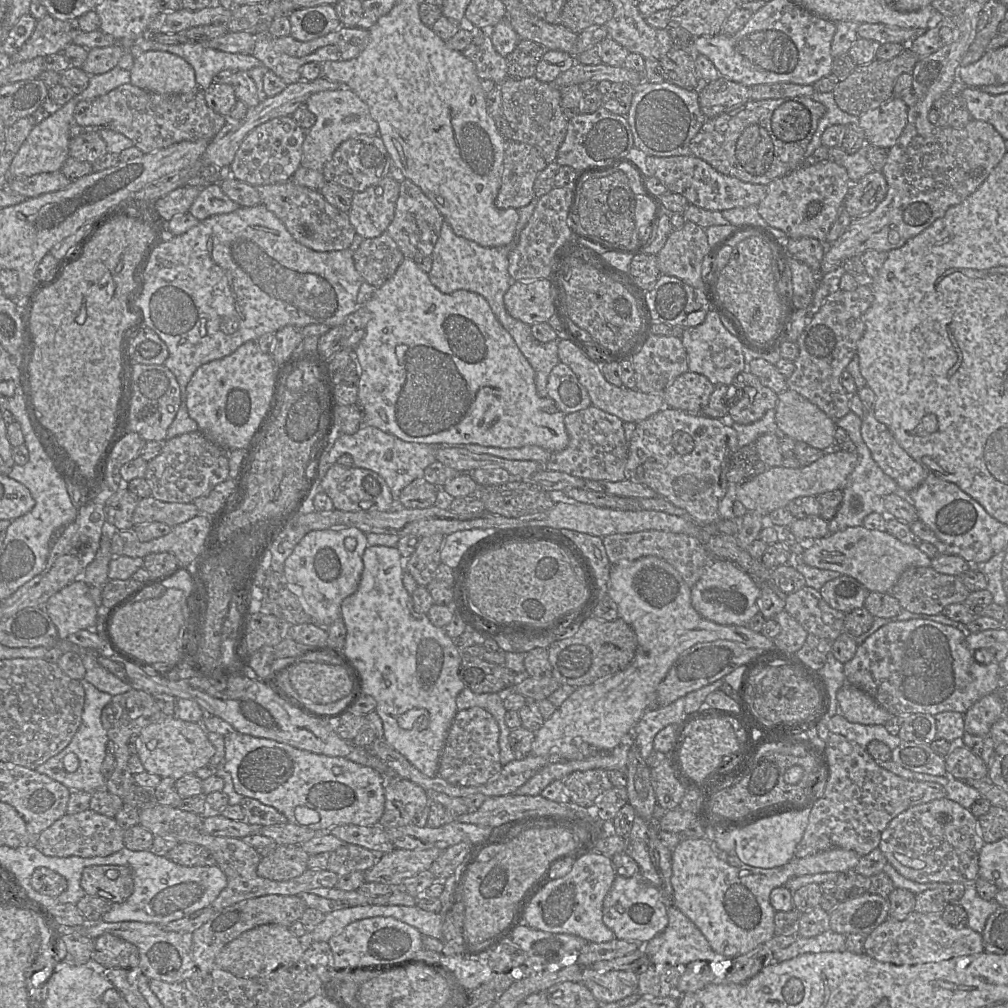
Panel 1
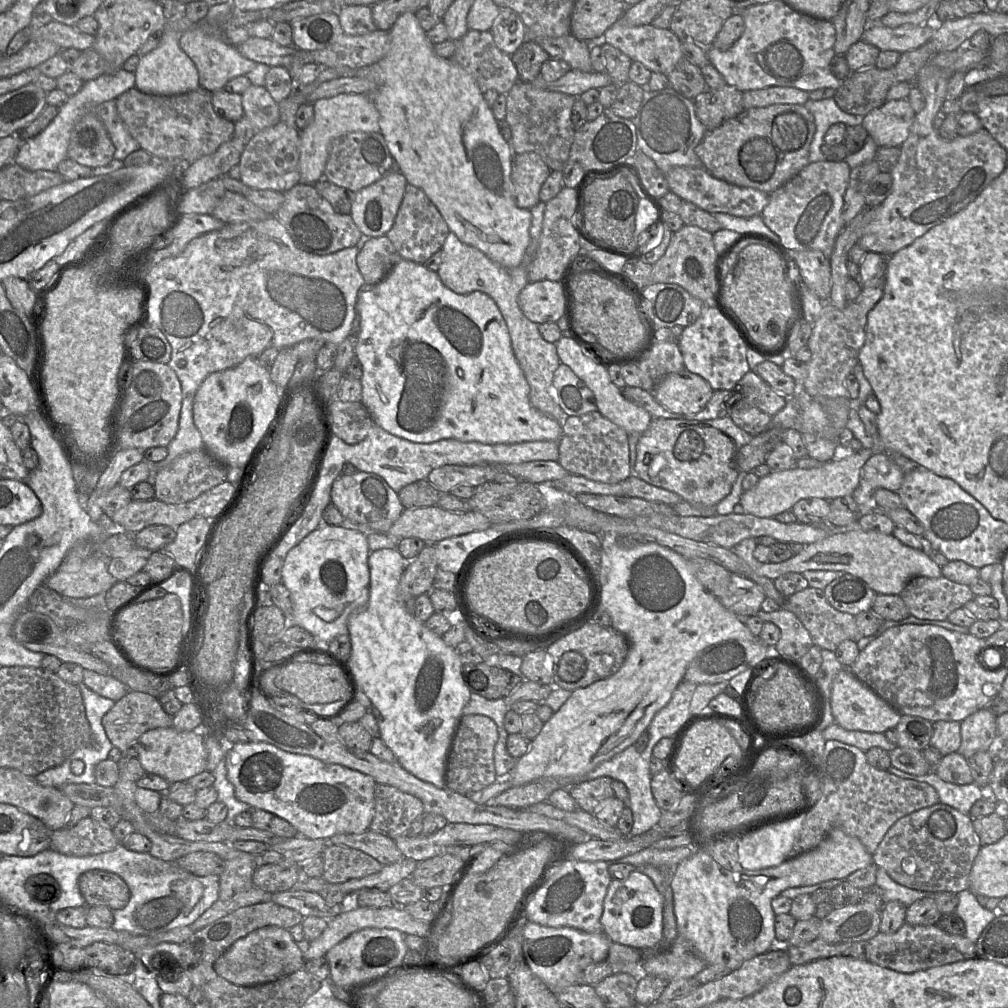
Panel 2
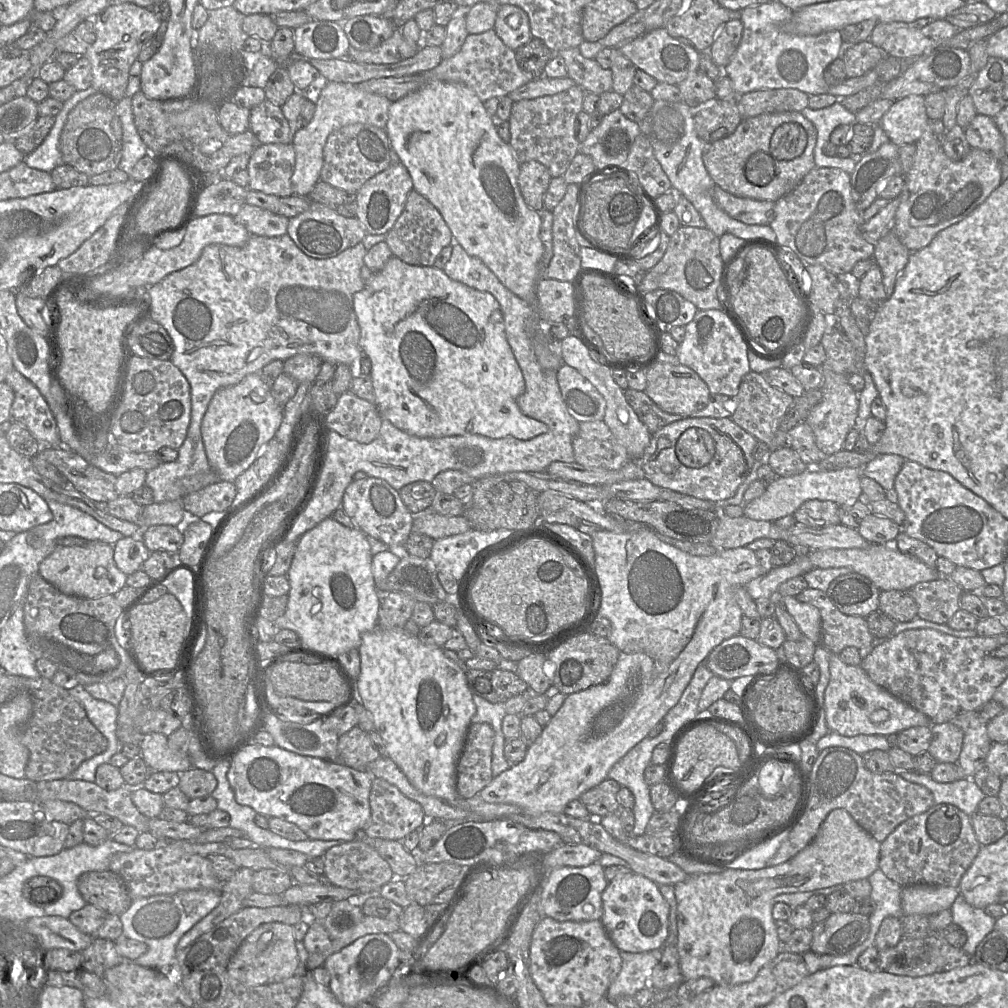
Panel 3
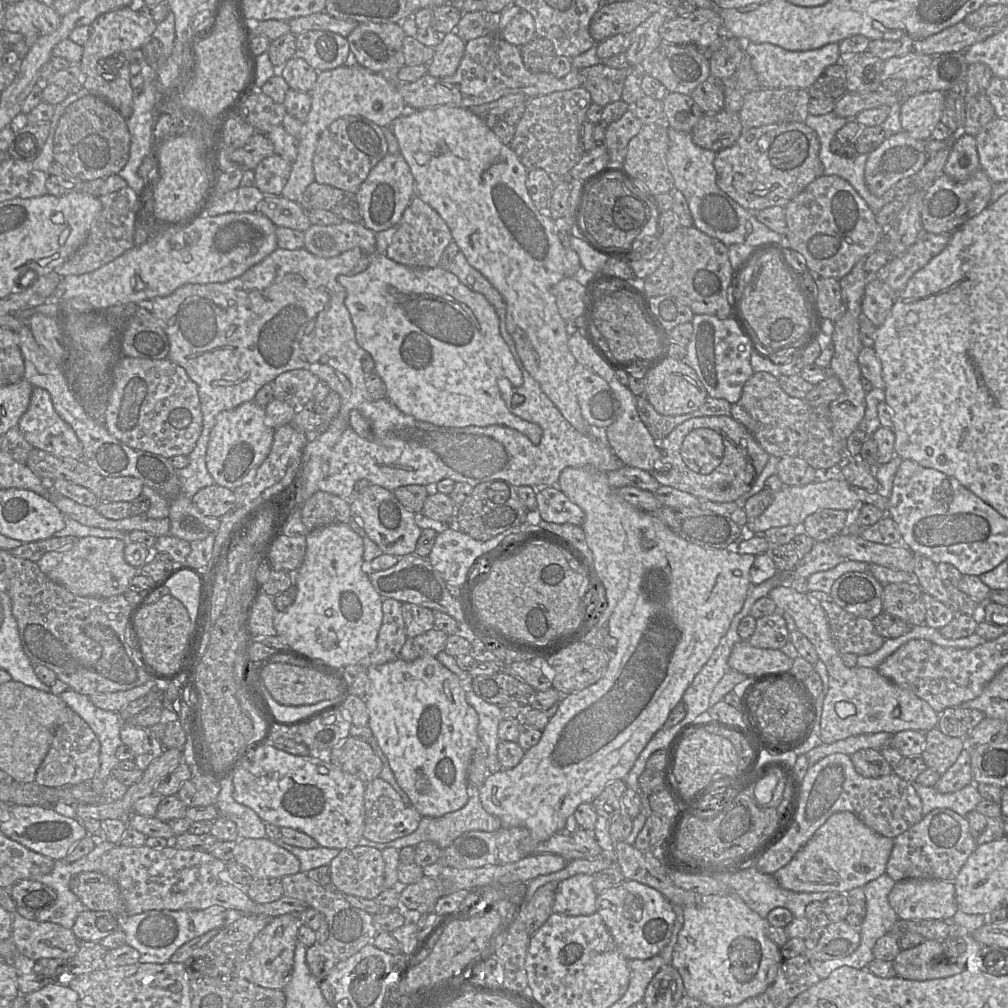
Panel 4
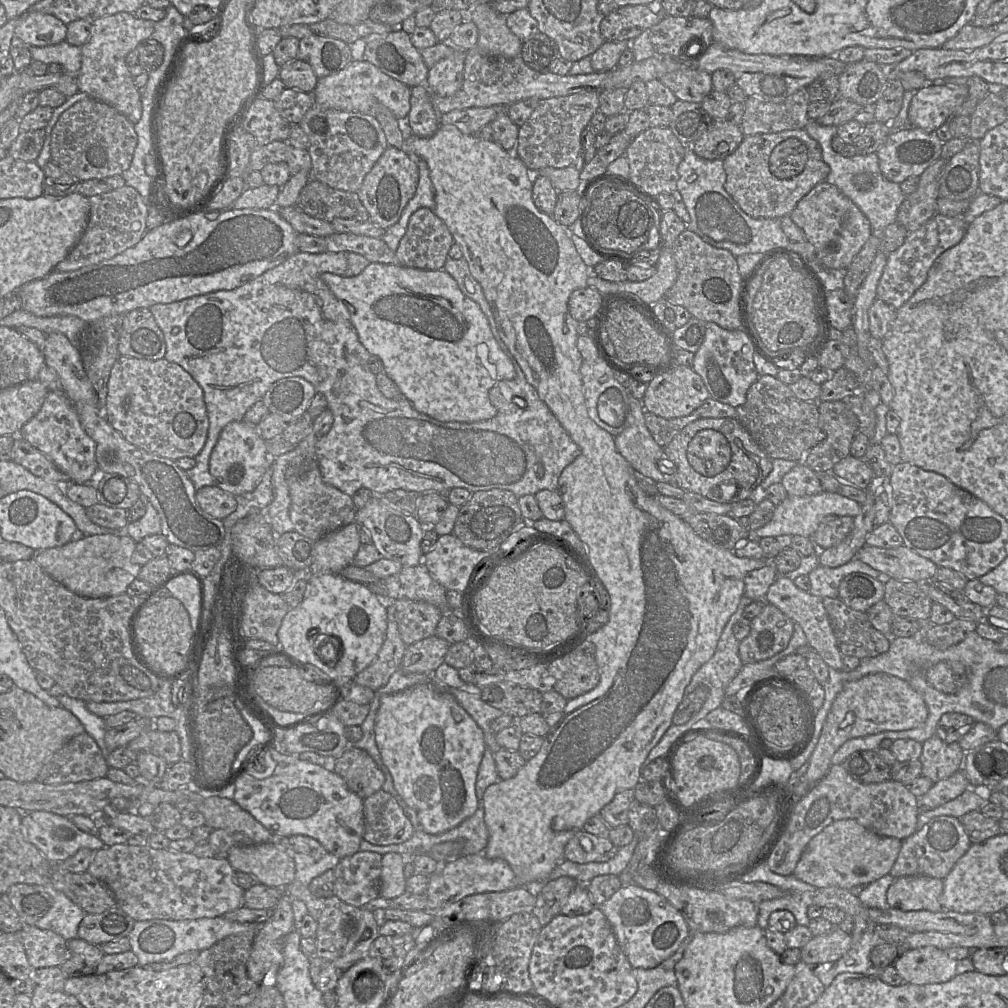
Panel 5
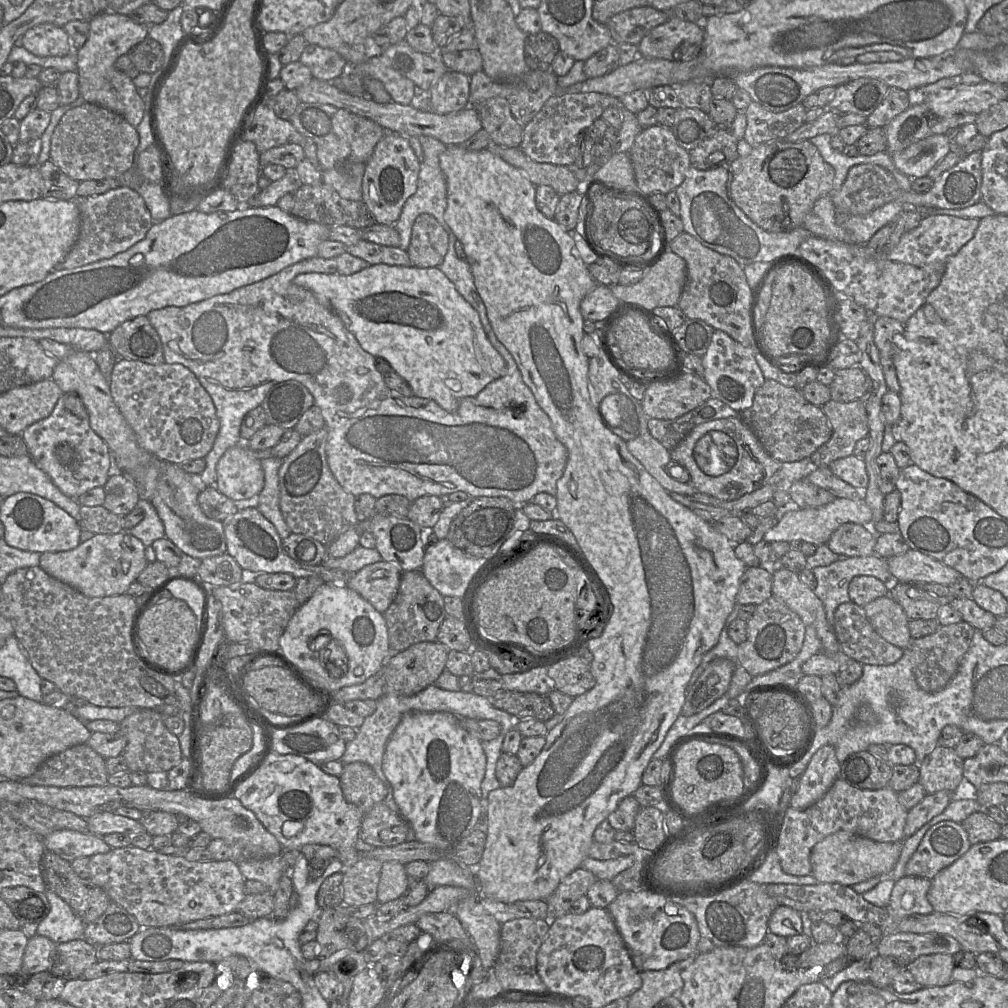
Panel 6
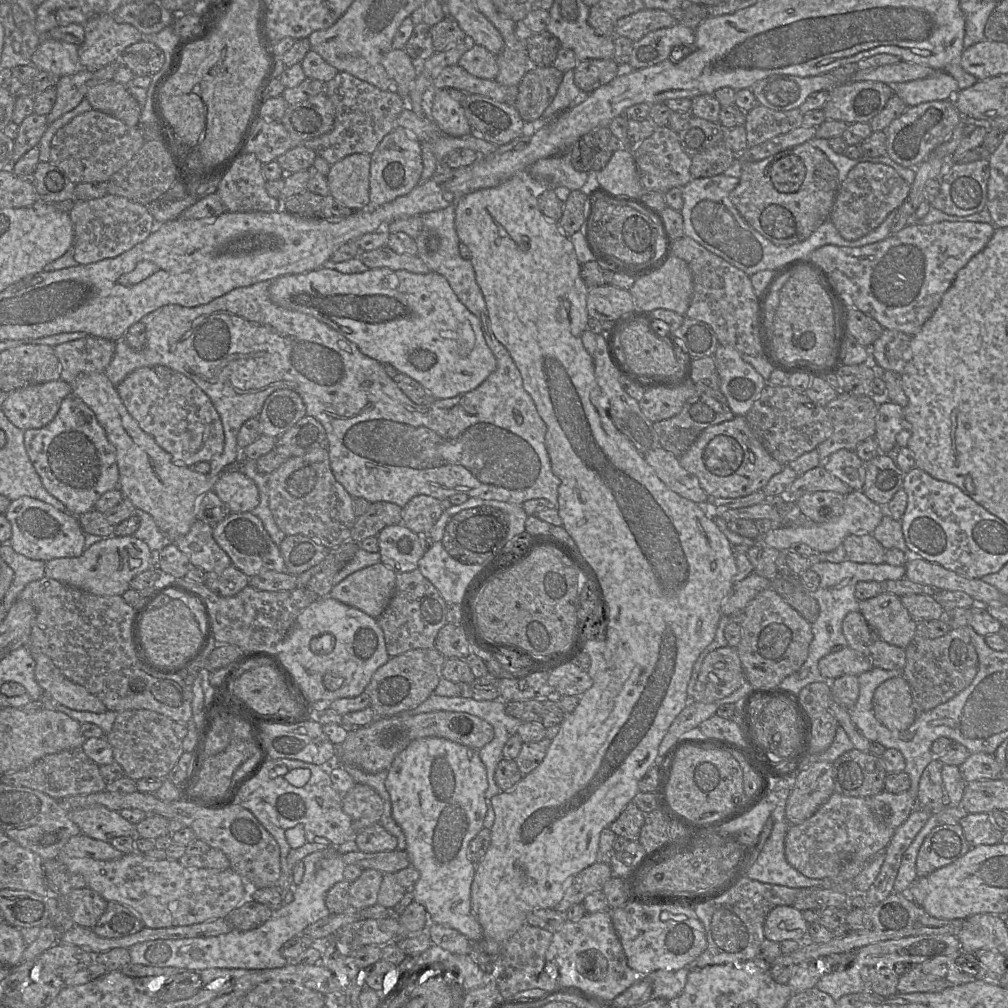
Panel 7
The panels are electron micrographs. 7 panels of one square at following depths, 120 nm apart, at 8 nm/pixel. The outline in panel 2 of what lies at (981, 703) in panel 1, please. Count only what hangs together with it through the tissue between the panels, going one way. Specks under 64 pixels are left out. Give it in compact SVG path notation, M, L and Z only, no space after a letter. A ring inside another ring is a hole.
M984 707L961 722L961 745L957 752L967 760L980 751L993 752L998 744L997 716Z

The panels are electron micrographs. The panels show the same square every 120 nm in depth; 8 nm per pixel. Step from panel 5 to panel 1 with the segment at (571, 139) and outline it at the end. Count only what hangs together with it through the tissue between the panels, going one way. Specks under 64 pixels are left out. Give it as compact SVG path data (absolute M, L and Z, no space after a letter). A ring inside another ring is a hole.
M535 76L520 80L507 78L497 88L502 93L503 116L513 130L511 140L534 146L547 164L556 161L568 126L568 119L562 110L560 89L554 83L541 82Z

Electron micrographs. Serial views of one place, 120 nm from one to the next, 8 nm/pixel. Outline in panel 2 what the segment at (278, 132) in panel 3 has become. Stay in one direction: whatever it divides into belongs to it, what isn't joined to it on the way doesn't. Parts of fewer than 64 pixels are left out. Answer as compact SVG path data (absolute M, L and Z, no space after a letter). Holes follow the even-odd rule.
M251 85L242 94L242 107L255 134L280 122L279 104L264 86Z

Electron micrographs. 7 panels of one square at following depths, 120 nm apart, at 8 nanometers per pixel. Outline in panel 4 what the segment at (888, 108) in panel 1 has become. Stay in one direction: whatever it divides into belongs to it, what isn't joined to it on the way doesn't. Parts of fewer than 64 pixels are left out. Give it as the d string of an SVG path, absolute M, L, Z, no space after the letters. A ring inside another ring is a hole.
M932 91L904 100L900 105L902 131L917 140L930 139L935 126L940 122L945 98L945 92Z

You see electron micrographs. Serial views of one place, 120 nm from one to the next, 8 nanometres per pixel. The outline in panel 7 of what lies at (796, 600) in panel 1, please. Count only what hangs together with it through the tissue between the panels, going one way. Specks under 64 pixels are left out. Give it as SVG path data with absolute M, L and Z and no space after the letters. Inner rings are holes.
M860 611L848 613L842 622L847 646L865 656L873 667L884 670L902 670L906 651L882 640L868 625Z

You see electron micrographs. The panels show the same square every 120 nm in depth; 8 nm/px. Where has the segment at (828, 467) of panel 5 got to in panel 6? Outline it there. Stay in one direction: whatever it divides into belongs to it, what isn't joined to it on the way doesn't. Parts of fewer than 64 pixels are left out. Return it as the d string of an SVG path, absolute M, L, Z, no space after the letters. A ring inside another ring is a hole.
M831 399L821 408L829 420L832 436L810 459L815 466L828 467L833 461L854 454L856 443L869 435L868 415L864 399L850 402Z

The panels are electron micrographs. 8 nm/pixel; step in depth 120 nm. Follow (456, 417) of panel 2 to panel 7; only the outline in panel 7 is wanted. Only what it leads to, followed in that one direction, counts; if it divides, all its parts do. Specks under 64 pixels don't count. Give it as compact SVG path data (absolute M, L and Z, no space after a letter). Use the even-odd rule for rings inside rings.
M323 266L271 281L269 296L273 303L314 316L355 343L362 353L381 364L391 364L419 382L435 399L453 398L476 389L497 367L478 317L459 300L446 278L434 271L418 274L382 267L345 274Z

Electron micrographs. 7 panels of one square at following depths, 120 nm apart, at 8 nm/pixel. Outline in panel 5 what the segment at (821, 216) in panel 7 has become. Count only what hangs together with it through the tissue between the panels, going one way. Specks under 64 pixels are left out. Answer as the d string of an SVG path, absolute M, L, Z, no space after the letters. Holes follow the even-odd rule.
M805 129L786 130L778 133L756 134L744 136L738 148L723 160L723 167L726 173L724 189L733 198L737 205L752 218L781 219L789 216L797 203L817 184L825 182L830 172L829 166L823 161L820 145L809 136Z

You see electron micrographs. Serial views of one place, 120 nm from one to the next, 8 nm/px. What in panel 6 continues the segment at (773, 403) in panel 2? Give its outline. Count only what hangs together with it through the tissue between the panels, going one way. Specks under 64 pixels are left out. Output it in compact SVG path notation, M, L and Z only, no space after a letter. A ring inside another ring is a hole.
M765 379L754 395L750 408L738 412L766 452L778 462L794 462L810 457L832 436L832 428L820 406L808 402L797 387L786 387Z

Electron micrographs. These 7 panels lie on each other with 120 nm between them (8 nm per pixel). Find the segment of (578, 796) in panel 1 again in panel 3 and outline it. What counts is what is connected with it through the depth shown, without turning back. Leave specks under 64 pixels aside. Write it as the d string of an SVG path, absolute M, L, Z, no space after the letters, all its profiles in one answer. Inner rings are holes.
M605 779L597 786L584 792L579 800L585 805L590 814L606 816L619 813L622 808L617 793L621 785L613 779Z

